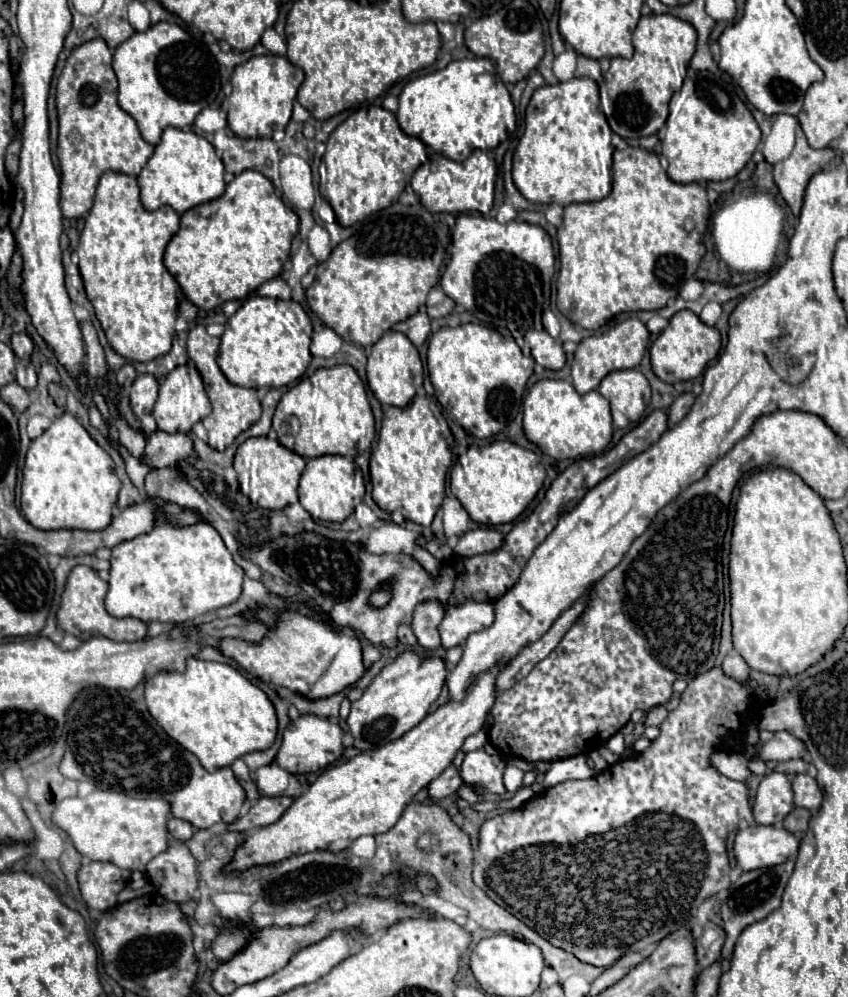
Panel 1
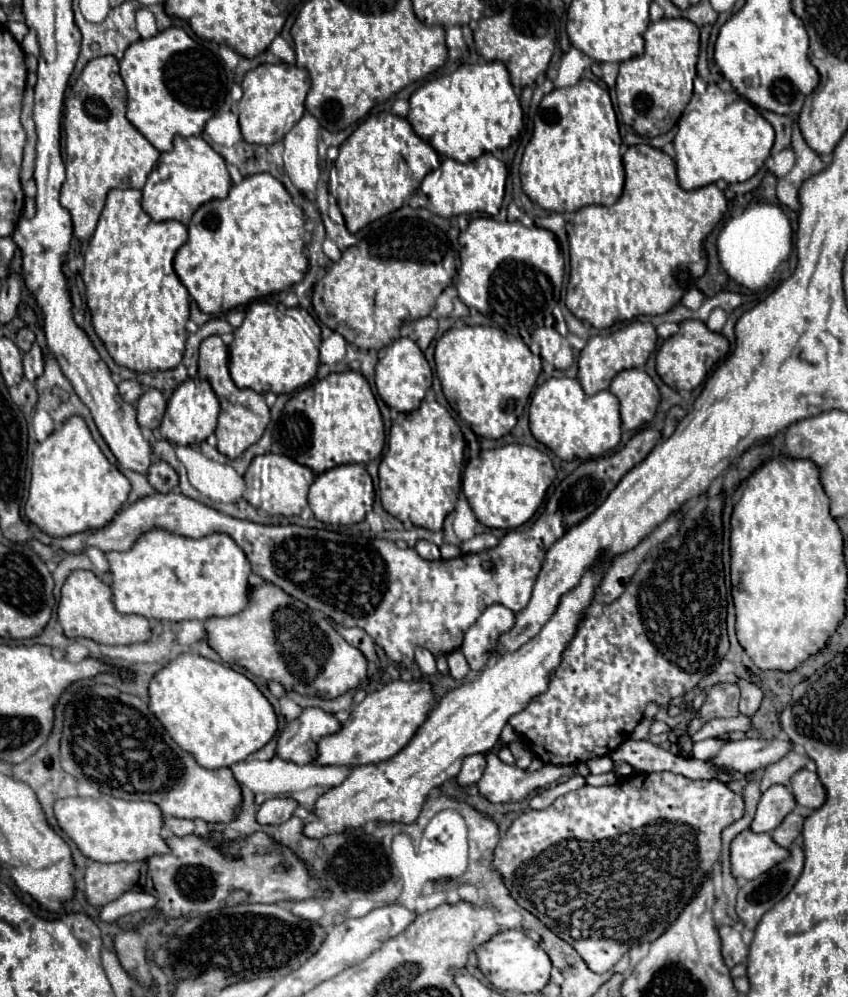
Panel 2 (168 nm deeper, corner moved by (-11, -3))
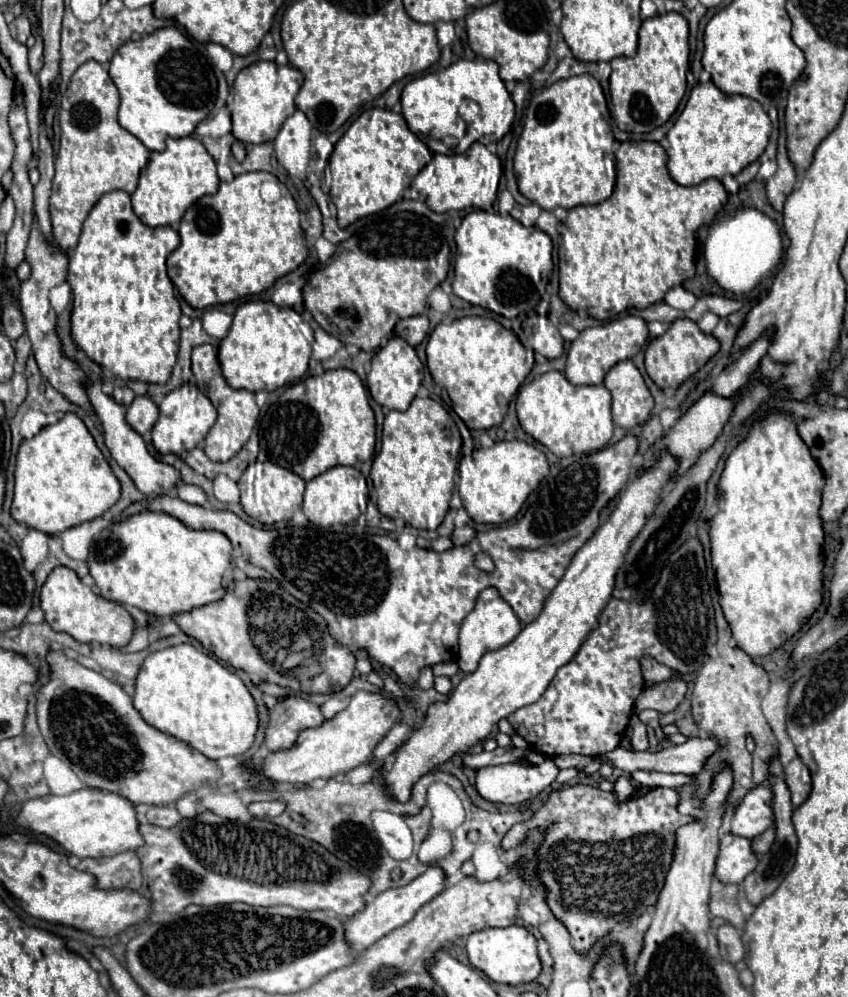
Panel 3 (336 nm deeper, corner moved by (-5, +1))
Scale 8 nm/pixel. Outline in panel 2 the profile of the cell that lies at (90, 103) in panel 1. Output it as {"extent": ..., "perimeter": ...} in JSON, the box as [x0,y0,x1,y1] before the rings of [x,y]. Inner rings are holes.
{"extent":[61,57,161,241],"perimeter":[[[97,57],[95,61],[89,61],[71,87],[65,101],[63,121],[67,139],[67,181],[61,189],[61,205],[69,209],[73,219],[73,235],[81,241],[93,235],[107,191],[113,187],[143,189],[147,175],[159,161],[161,153],[125,117],[125,111],[127,91],[119,75],[119,61],[115,57]]]}

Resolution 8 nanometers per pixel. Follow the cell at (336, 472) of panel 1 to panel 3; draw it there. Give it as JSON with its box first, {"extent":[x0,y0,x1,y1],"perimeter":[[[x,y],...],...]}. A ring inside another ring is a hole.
{"extent":[303,465,367,527],"perimeter":[[[337,465],[337,467],[331,467],[329,471],[317,475],[315,479],[307,481],[307,489],[303,495],[303,513],[317,527],[331,527],[335,523],[355,521],[366,511],[367,502],[366,478],[355,467]]]}

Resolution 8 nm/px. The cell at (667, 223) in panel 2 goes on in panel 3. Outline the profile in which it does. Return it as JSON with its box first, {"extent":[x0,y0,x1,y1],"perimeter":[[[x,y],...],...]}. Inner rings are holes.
{"extent":[559,141,727,321],"perimeter":[[[625,141],[621,143],[621,147],[617,149],[615,153],[615,159],[617,159],[617,185],[615,185],[615,191],[609,199],[605,199],[603,203],[597,203],[597,205],[579,205],[579,207],[573,207],[569,209],[569,215],[565,219],[565,233],[563,233],[563,243],[561,243],[561,249],[559,249],[559,283],[561,283],[561,289],[559,289],[559,297],[573,309],[573,311],[585,311],[587,315],[599,319],[599,321],[609,321],[609,319],[615,319],[619,313],[627,311],[629,307],[633,309],[645,309],[657,301],[663,301],[665,293],[675,287],[675,285],[681,285],[683,281],[691,279],[695,275],[695,263],[693,263],[693,255],[695,255],[695,233],[701,225],[709,223],[715,219],[717,211],[727,203],[727,191],[723,189],[721,181],[719,179],[707,179],[699,185],[693,185],[693,187],[683,187],[683,185],[677,185],[669,171],[667,171],[667,153],[665,149],[659,145],[659,143],[653,143],[653,141]]]}

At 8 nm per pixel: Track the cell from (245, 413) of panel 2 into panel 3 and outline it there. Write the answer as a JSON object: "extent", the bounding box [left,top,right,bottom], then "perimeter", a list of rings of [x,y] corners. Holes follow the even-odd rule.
{"extent":[191,345,259,463],"perimeter":[[[213,345],[195,347],[193,355],[191,355],[191,363],[193,363],[193,375],[197,379],[197,387],[209,397],[209,401],[213,401],[213,405],[219,411],[215,425],[211,427],[211,431],[205,437],[203,451],[211,461],[225,463],[247,443],[247,439],[255,429],[257,417],[259,417],[259,407],[255,403],[255,395],[249,391],[235,391],[227,385],[225,377],[221,375],[219,361],[217,361],[217,349]]]}

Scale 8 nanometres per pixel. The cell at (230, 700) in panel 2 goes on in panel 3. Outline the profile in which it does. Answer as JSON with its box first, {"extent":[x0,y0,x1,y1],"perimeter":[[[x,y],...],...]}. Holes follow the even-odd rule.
{"extent":[133,643,257,759],"perimeter":[[[191,643],[151,653],[137,675],[133,707],[159,731],[189,743],[209,759],[243,755],[257,733],[257,709],[245,683]]]}

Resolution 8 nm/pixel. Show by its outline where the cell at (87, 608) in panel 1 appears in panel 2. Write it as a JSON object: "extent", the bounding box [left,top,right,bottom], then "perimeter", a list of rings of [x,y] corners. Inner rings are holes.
{"extent":[57,571,151,645],"perimeter":[[[75,571],[67,577],[61,601],[57,607],[57,619],[63,627],[63,633],[69,639],[91,639],[103,645],[133,645],[151,639],[149,621],[141,615],[121,615],[115,611],[111,601],[111,587],[105,585],[93,571]]]}

